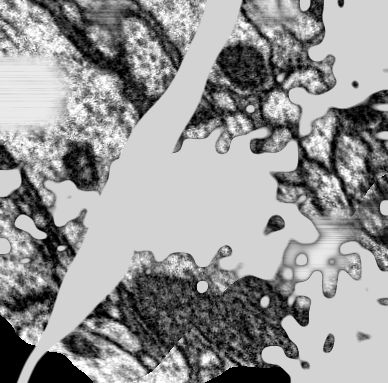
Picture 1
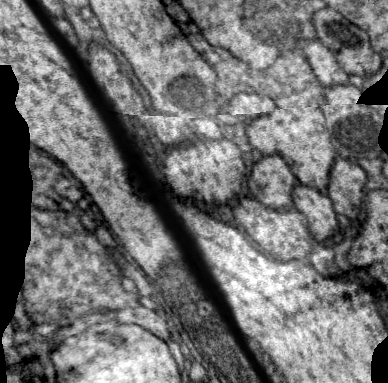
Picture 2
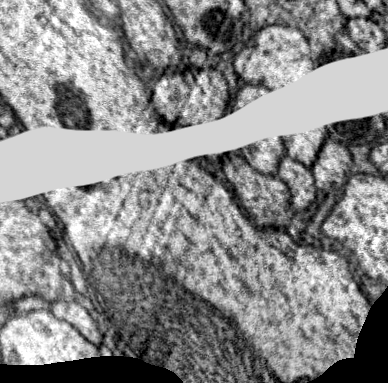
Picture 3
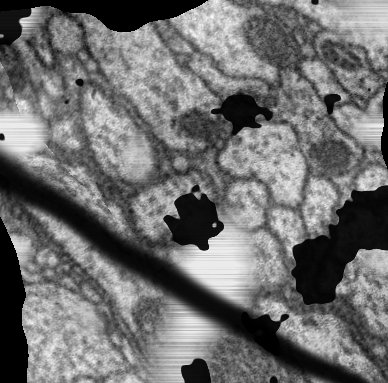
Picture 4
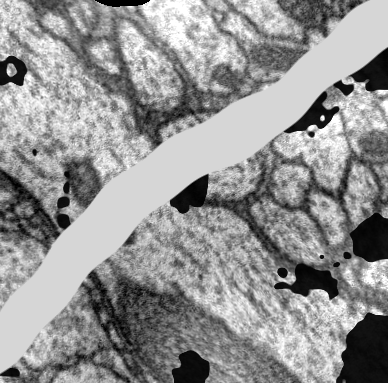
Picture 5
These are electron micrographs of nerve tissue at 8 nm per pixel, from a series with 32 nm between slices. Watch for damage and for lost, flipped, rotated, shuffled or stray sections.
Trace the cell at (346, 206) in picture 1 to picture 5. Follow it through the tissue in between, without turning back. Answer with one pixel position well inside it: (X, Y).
(327, 211)

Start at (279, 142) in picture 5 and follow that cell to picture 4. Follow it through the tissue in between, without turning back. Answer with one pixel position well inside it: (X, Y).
(264, 150)

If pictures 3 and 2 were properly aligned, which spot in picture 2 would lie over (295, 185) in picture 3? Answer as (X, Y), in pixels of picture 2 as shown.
(312, 211)

